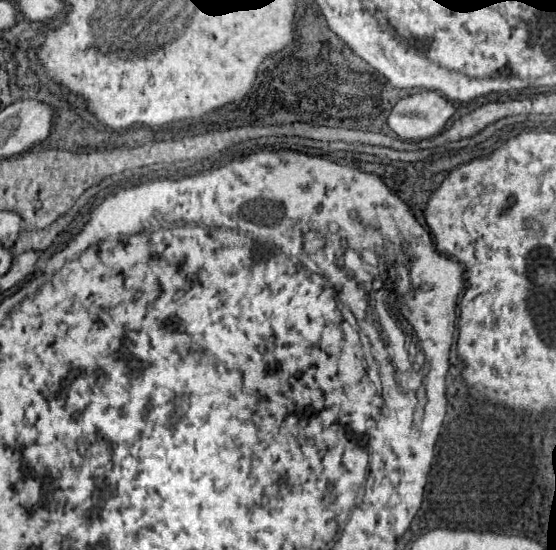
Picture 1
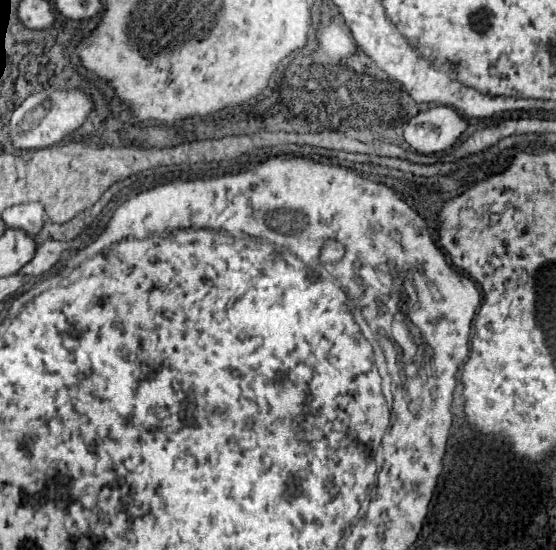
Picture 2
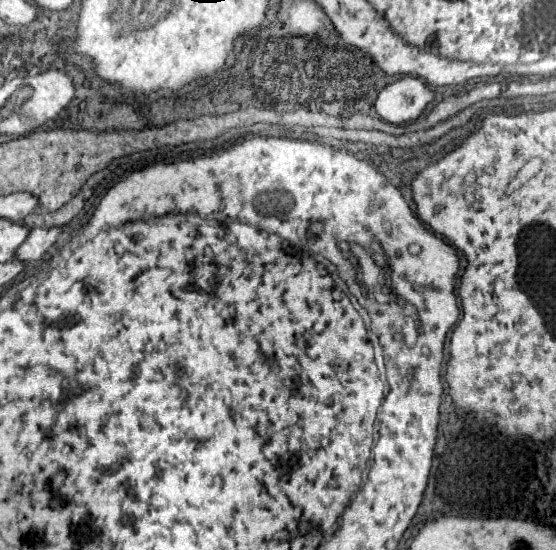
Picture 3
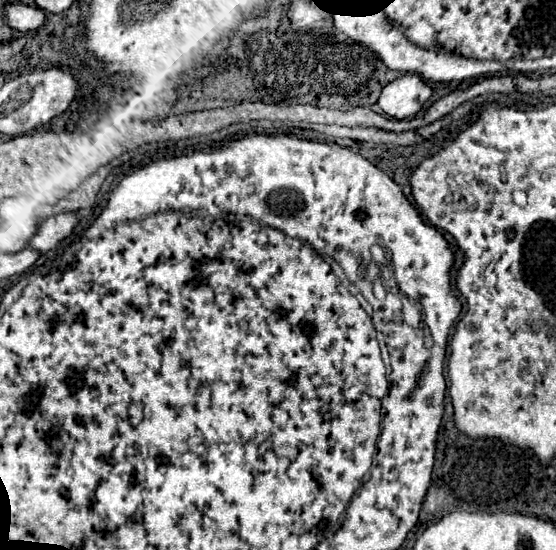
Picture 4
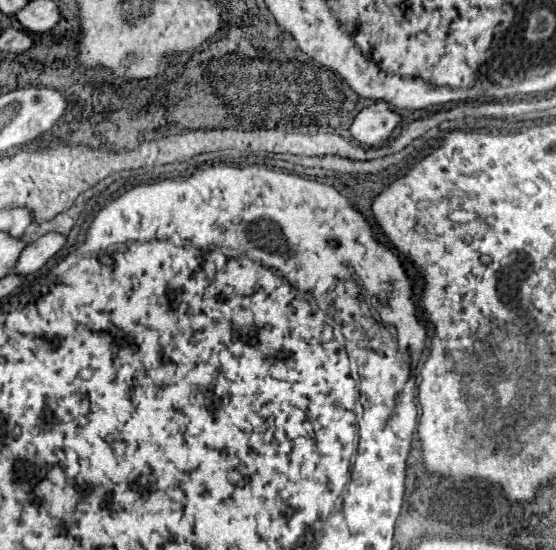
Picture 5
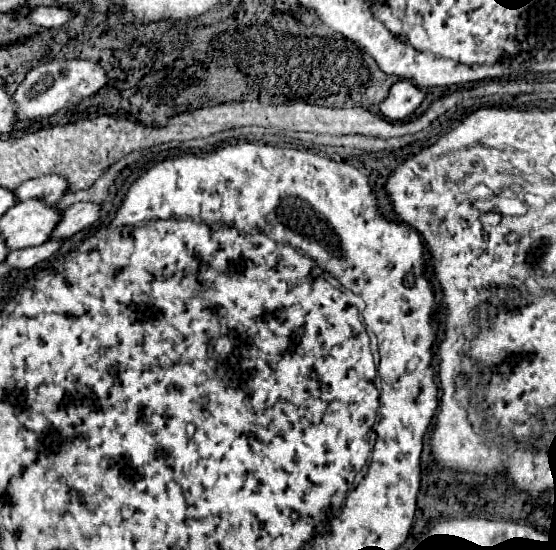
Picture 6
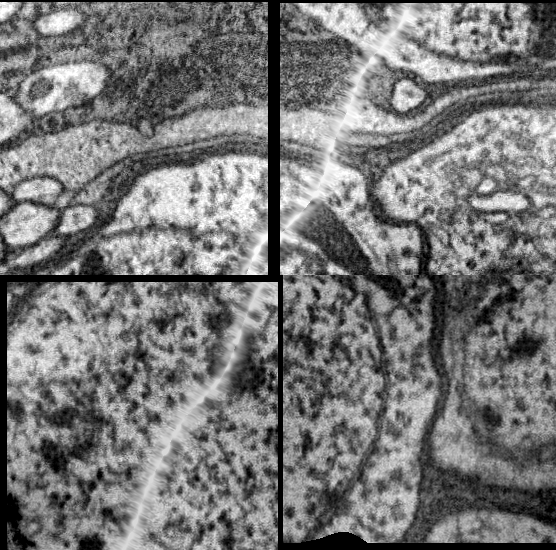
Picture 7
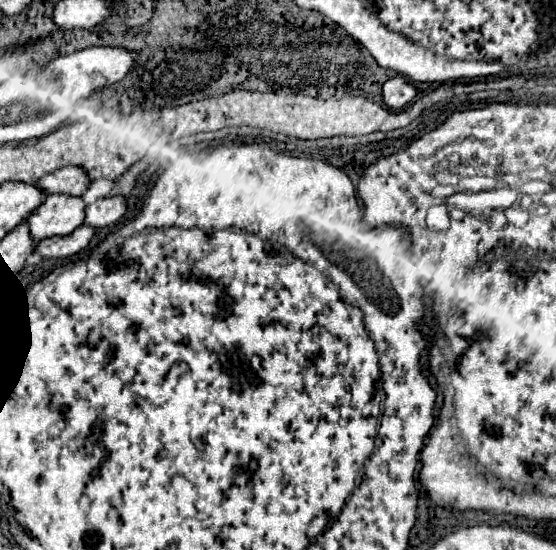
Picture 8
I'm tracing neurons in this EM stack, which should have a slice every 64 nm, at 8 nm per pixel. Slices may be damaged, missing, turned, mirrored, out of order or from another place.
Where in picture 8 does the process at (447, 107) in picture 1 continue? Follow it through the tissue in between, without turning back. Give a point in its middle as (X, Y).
(397, 93)

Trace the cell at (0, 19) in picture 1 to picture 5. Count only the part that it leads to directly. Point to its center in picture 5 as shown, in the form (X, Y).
(10, 41)

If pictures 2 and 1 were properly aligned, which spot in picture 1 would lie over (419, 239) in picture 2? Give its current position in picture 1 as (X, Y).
(402, 226)

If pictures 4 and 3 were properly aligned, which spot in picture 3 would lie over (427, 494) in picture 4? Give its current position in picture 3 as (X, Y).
(423, 498)

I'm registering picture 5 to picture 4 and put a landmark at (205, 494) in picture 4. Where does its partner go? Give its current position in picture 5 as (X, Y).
(179, 522)

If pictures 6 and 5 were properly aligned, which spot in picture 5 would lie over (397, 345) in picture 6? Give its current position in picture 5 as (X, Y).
(374, 368)

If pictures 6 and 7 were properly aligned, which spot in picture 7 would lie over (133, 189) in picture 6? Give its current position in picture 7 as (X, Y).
(120, 196)

